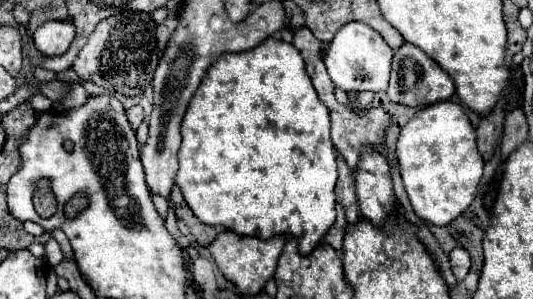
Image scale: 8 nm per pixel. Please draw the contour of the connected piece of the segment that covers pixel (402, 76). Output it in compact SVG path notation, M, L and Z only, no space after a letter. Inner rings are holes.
M404 44L394 54L394 60L392 60L392 76L390 76L390 86L388 86L388 92L386 94L396 104L418 108L418 106L428 106L428 104L440 102L440 100L448 100L454 94L454 82L418 46Z

